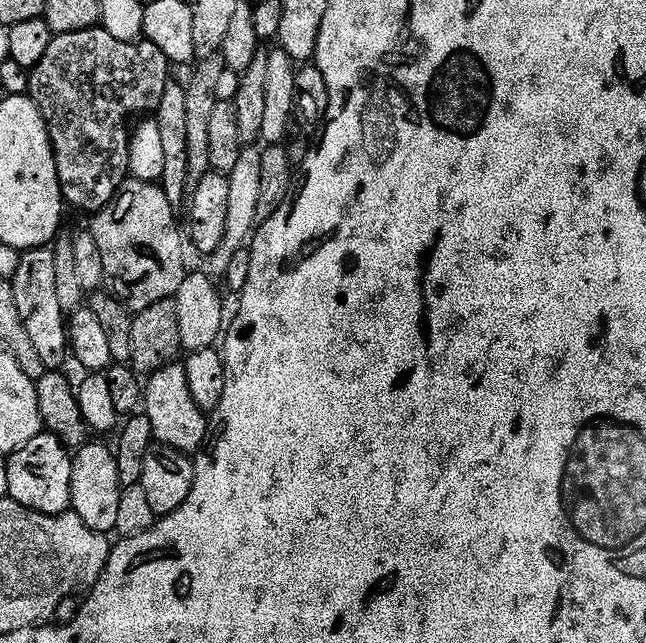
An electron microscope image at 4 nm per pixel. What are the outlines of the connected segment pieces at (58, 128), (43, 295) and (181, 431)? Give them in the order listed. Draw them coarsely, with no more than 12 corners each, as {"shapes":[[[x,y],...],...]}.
{"shapes":[[[103,26],[28,73],[62,194],[87,214],[129,179],[130,129],[170,82]],[[51,247],[20,252],[10,278],[45,370],[70,360]],[[183,363],[147,377],[142,412],[152,440],[199,453],[210,420]]]}

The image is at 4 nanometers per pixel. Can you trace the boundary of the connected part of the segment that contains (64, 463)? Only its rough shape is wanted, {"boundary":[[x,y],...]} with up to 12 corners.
{"boundary":[[45,430],[7,457],[7,499],[57,516],[72,456]]}

